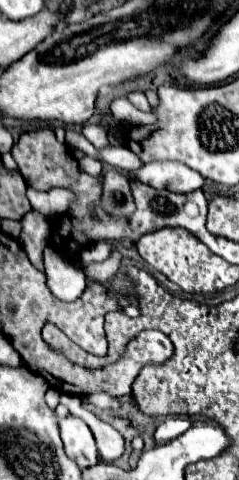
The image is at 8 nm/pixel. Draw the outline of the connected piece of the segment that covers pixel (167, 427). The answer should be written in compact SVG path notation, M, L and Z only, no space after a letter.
M168 416L168 418L164 418L164 422L158 426L158 430L154 434L156 436L156 442L158 444L164 444L164 442L168 442L172 438L178 438L190 426L192 426L192 422L188 418L172 418L172 416Z

